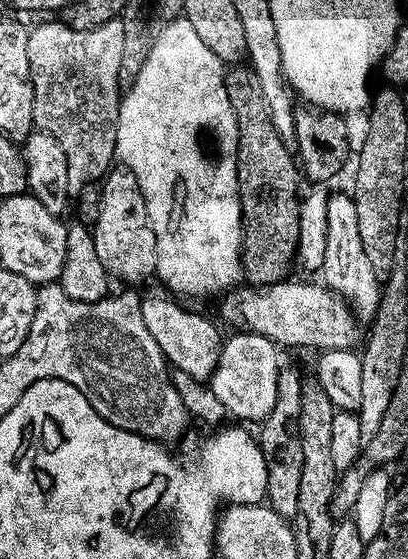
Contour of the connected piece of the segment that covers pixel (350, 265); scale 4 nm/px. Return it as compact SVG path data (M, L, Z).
M334 191L329 194L326 223L327 242L320 270L321 280L327 289L342 298L359 322L370 323L374 320L377 307L381 303L380 282L372 269L372 264L368 261L368 256L364 255L364 246L356 221L356 203L353 202L349 192Z

